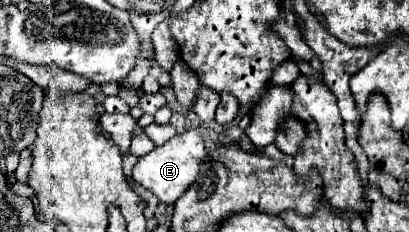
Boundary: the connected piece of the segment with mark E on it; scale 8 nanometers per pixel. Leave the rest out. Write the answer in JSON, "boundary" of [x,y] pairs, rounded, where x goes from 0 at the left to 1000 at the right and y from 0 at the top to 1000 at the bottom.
{"boundary":[[[462,556],[443,582],[418,591],[408,616],[379,634],[355,677],[340,677],[335,711],[325,720],[325,780],[374,823],[389,849],[389,866],[423,884],[457,823],[457,797],[467,797],[482,763],[496,677],[506,677],[506,651],[491,608],[491,582],[482,556]]]}

